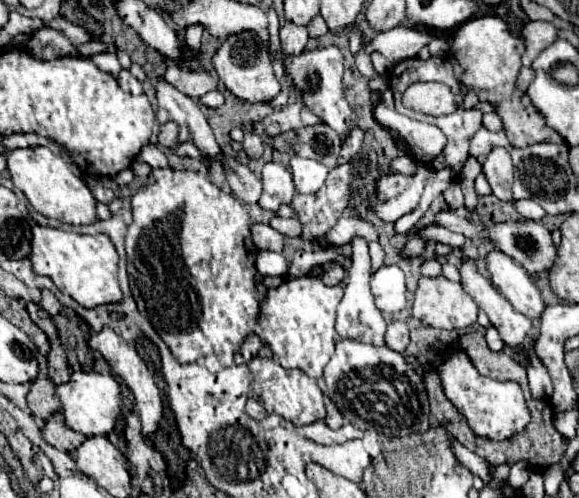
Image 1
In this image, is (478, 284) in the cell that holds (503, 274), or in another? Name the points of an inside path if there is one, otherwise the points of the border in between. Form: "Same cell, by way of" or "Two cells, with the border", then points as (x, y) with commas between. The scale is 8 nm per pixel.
Two cells, with the border (488, 277), (490, 277), (493, 286), (509, 300), (517, 312), (534, 320)

